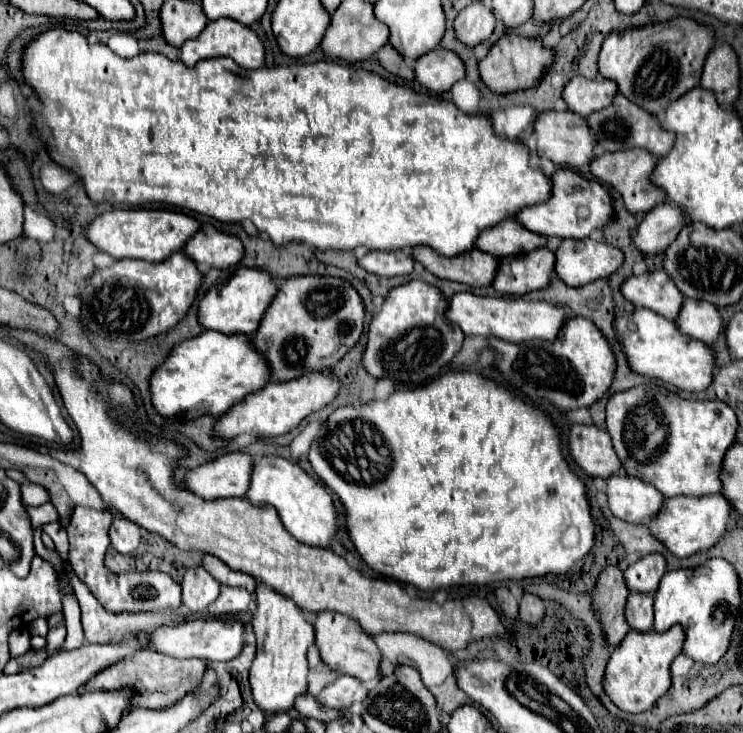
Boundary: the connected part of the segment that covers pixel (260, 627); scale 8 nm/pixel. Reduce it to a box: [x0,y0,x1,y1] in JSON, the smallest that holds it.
[249,584,313,716]

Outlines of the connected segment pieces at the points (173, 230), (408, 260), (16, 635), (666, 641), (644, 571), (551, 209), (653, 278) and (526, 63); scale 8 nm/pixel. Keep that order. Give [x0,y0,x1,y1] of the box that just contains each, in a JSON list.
[[85,210,199,262],[357,252,415,278],[9,628,31,656],[603,626,685,714],[625,553,666,592],[517,168,613,238],[621,270,683,318],[479,34,553,94]]

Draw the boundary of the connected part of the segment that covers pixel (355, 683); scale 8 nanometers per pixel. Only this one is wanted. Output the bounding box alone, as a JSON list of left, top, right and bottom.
[315,676,367,710]

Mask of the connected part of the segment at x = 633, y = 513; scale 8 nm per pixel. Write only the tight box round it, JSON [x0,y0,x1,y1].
[607,474,663,524]

